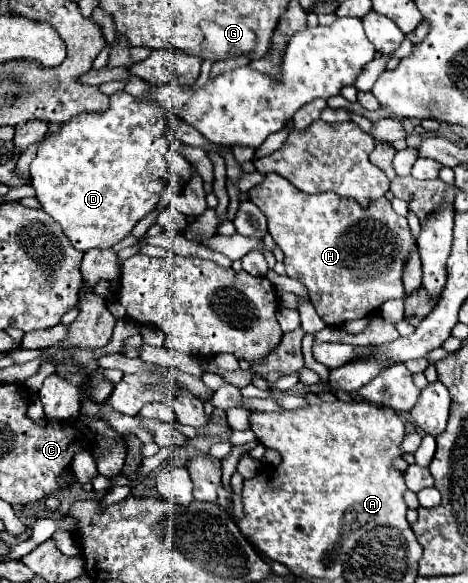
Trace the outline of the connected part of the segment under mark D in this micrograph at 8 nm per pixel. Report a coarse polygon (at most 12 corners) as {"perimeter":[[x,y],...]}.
{"perimeter":[[359,17],[305,27],[277,77],[117,91],[47,133],[31,163],[75,249],[151,213],[171,115],[257,149],[373,61]]}

